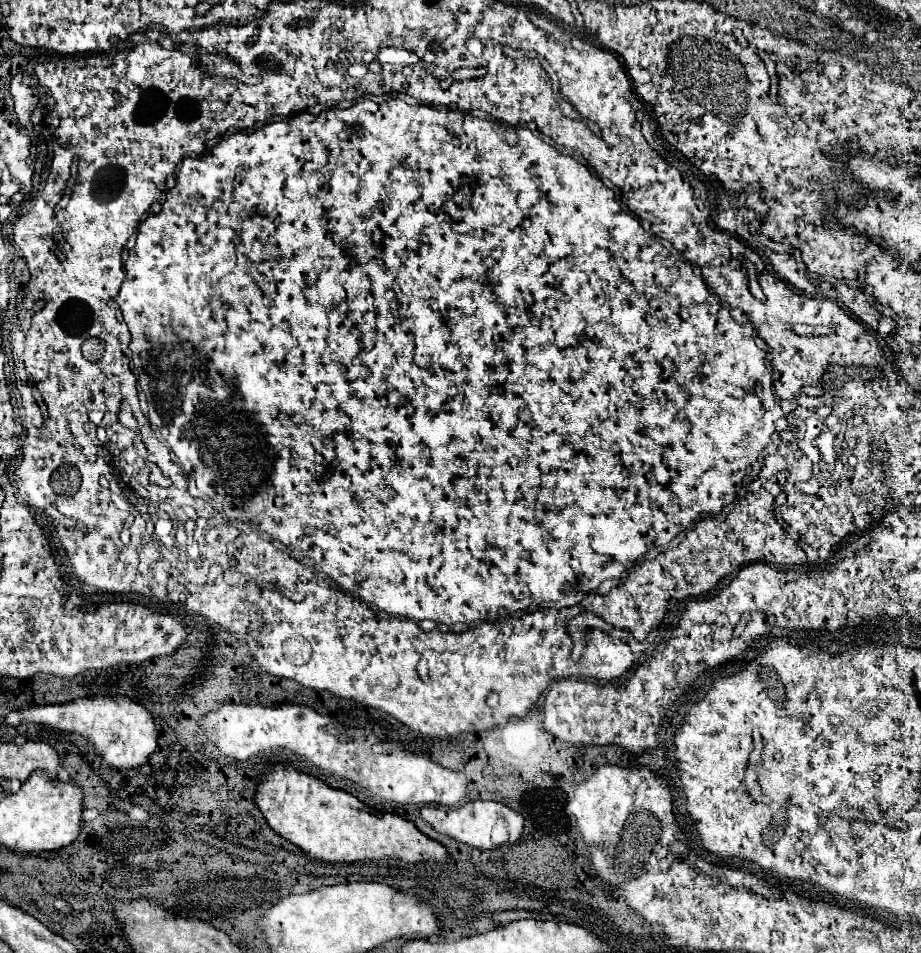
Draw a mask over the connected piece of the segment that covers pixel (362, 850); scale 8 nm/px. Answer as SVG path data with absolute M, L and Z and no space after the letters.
M274 766L268 770L268 774L262 778L258 784L258 794L256 794L256 804L262 810L266 822L270 828L286 838L288 842L296 844L300 850L304 850L310 858L324 860L324 862L360 862L360 860L382 860L382 858L398 858L408 864L418 864L418 862L448 862L448 850L424 836L412 822L396 816L396 814L384 814L368 808L362 804L358 798L354 798L348 792L334 790L326 786L322 780L314 776L306 776L294 768L284 768L284 766Z

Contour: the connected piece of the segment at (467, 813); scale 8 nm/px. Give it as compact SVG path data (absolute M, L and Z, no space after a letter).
M474 800L474 802L466 802L464 806L460 808L440 808L440 806L422 806L420 808L420 814L422 818L440 834L446 834L462 844L468 844L472 848L480 848L480 850L490 850L494 848L492 844L492 828L504 820L506 826L508 826L508 842L516 842L522 834L522 826L524 826L524 820L522 816L518 816L518 812L510 810L508 806L500 804L500 802L486 802L486 800Z

